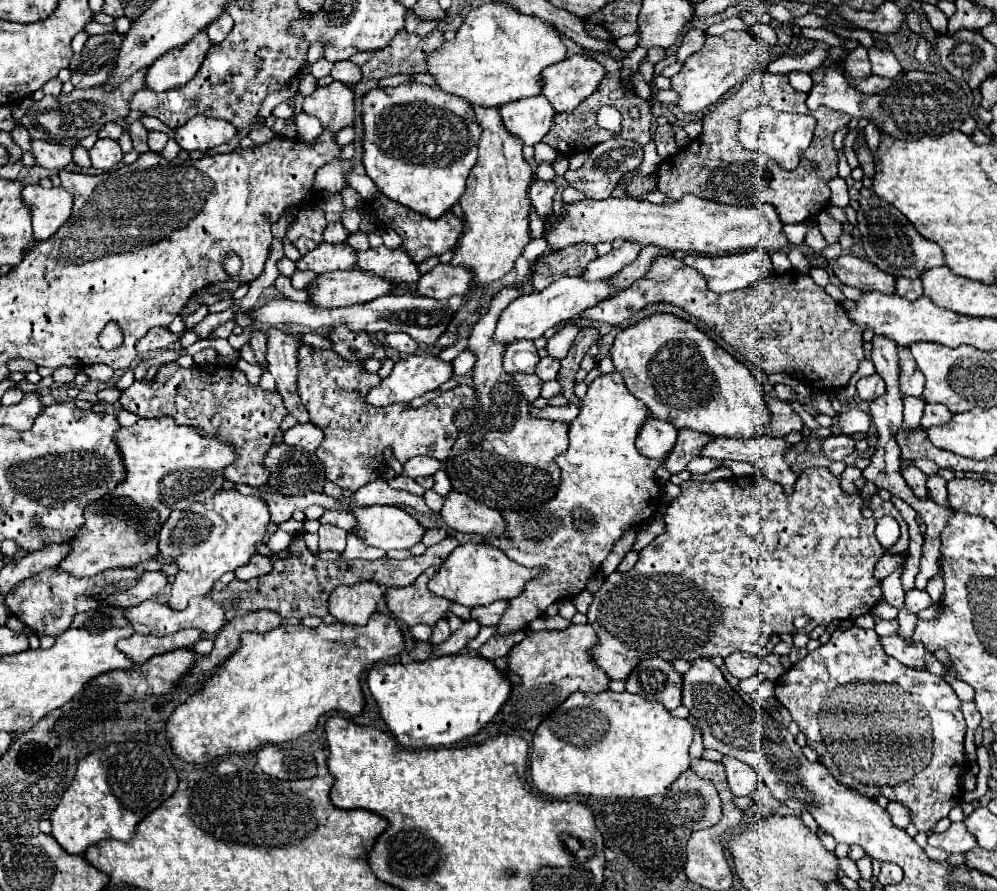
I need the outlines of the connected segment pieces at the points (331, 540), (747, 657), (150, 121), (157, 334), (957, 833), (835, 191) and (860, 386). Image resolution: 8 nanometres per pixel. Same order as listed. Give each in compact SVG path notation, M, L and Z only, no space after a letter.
M324 524L324 526L320 526L318 536L320 536L320 550L338 550L338 552L342 552L346 548L348 532L344 532L338 526Z
M734 652L734 654L724 658L728 672L738 680L754 676L758 672L758 662L760 662L758 656L752 656L752 654L746 654L746 652Z
M145 115L142 118L140 118L140 121L144 125L144 127L147 129L147 131L158 130L160 132L166 132L166 134L168 134L170 139L174 138L173 130L168 128L168 126L166 126L157 118Z
M156 326L156 328L150 328L150 330L146 332L146 336L142 336L142 338L136 342L136 350L138 350L140 354L156 352L156 350L160 350L160 348L170 346L170 344L176 342L178 338L180 338L180 336L170 334L168 328L160 328L160 326Z
M952 822L946 832L928 836L928 844L942 848L948 854L966 852L966 850L972 850L976 846L974 838L970 838L970 832L966 830L966 826L962 826L962 822Z
M834 178L830 182L830 190L832 190L832 204L834 206L840 206L840 208L846 208L848 206L848 186L842 178Z
M870 374L870 376L864 376L856 382L856 392L858 392L860 400L866 400L866 402L872 402L878 396L882 396L884 390L886 388L884 388L880 374Z

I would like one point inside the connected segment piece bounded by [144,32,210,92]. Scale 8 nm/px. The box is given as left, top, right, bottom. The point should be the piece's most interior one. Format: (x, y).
(180, 66)

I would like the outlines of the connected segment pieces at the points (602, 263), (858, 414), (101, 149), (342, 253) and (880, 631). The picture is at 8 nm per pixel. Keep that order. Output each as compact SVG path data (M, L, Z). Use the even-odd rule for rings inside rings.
M624 242L620 248L616 248L616 250L608 252L608 254L604 254L604 256L598 256L596 260L588 262L588 266L582 272L582 278L588 280L588 282L612 278L624 266L632 264L636 260L638 252L640 252L640 246L634 246L632 242Z
M846 408L842 414L840 414L840 430L842 430L842 434L848 434L848 436L852 436L852 434L856 434L856 432L868 432L868 428L870 428L870 416L864 412L864 410L860 410L860 408Z
M98 140L92 148L90 148L90 160L92 166L106 172L112 166L116 166L122 160L122 150L120 144L114 140Z
M322 242L306 256L296 262L298 270L312 270L316 274L334 272L334 270L350 270L354 268L354 248L348 244L328 244Z
M898 618L876 622L874 632L876 632L878 636L896 636L896 634L898 634Z

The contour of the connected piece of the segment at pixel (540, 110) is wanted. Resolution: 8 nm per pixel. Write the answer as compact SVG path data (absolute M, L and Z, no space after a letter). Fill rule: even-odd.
M542 96L510 102L510 106L502 106L498 112L502 116L504 128L512 136L520 138L526 146L542 142L554 118L554 110L550 110L550 104Z

